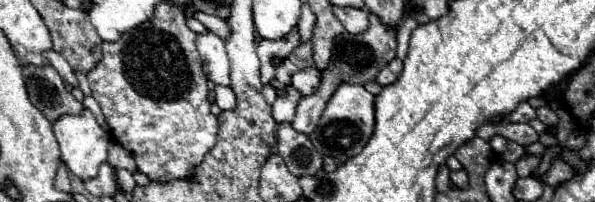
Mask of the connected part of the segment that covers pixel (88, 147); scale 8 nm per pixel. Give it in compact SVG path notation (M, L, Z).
M84 109L80 115L60 115L52 123L52 127L54 127L56 141L60 145L60 151L62 151L64 165L82 181L92 179L98 171L98 165L106 161L106 149L110 145L108 131L96 121L96 117L88 109Z

